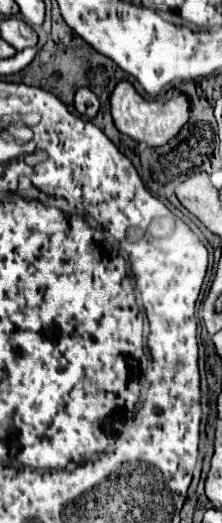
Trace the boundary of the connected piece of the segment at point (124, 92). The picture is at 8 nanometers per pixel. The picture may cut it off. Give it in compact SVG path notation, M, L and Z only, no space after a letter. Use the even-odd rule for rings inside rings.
M121 81L111 93L111 115L121 133L133 137L135 141L143 141L149 147L159 147L165 145L169 139L173 139L181 131L181 127L189 121L191 105L189 97L175 87L169 89L163 97L145 99L137 93L137 89L129 81Z

